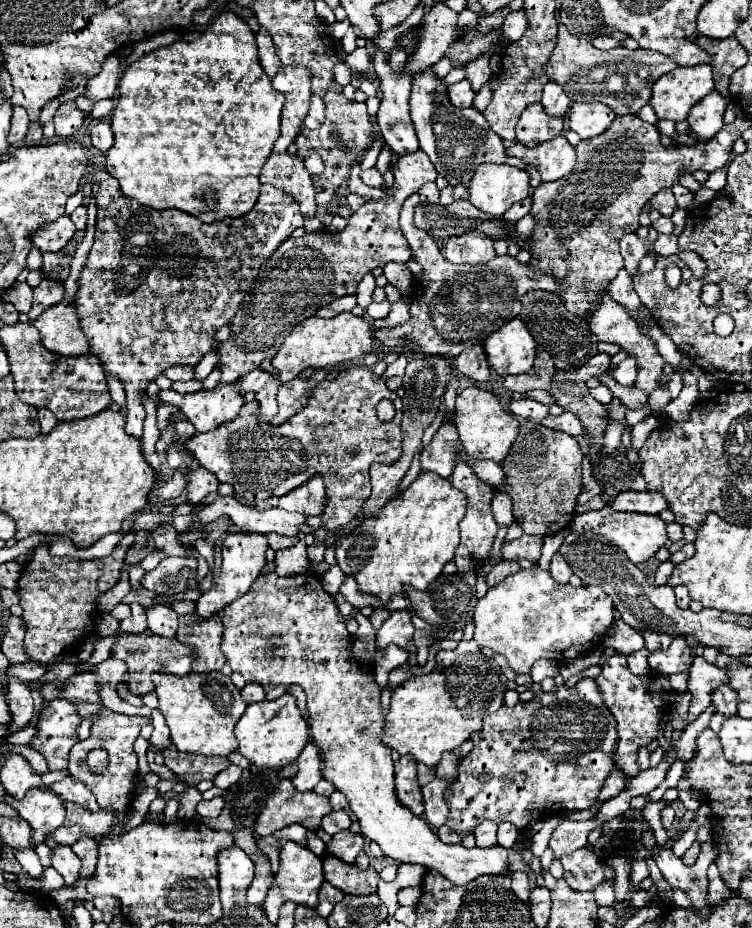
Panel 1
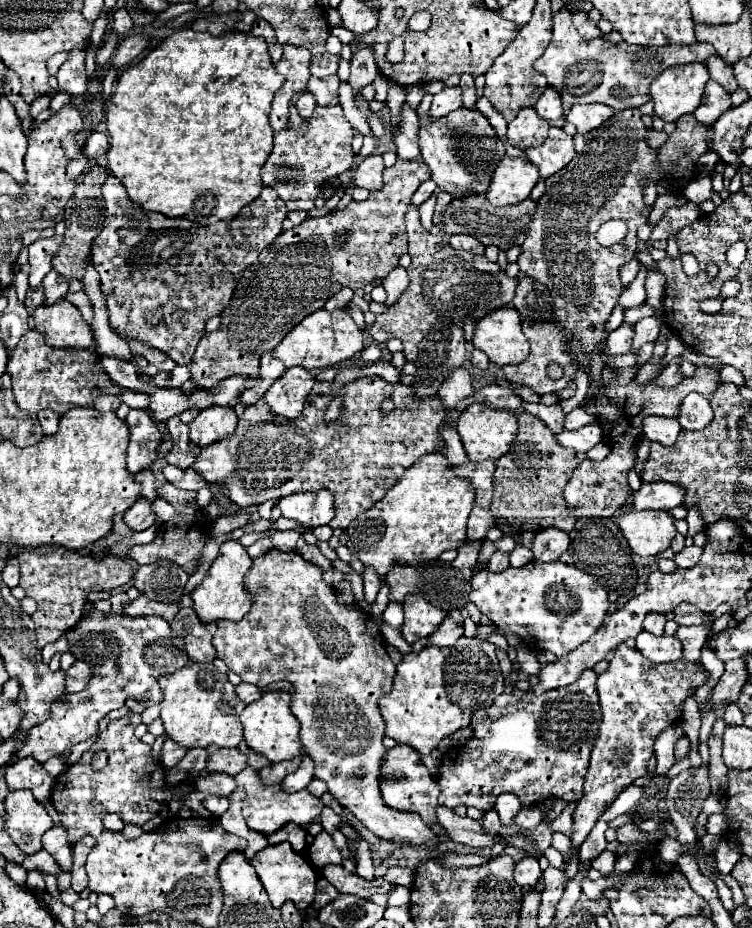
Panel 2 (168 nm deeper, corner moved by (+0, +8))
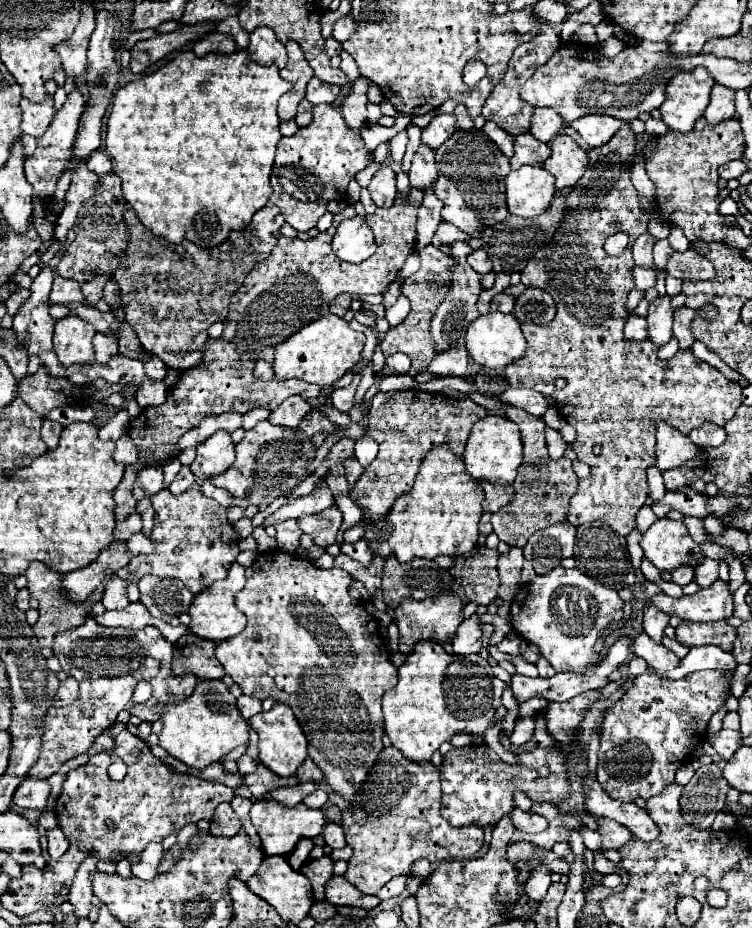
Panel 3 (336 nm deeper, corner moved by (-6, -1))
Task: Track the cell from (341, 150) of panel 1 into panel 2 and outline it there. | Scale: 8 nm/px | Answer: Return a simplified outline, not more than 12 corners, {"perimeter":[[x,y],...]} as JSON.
{"perimeter":[[311,76],[307,88],[319,106],[339,104],[339,78]]}

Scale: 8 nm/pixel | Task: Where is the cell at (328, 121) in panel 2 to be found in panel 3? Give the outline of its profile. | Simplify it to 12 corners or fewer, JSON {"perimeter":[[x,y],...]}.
{"perimeter":[[341,111],[277,145],[269,205],[309,231],[367,165]]}

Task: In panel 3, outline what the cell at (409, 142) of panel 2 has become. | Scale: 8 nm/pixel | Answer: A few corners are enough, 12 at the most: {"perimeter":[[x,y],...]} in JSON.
{"perimeter":[[419,145],[409,179],[413,187],[431,187],[437,177],[435,153]]}

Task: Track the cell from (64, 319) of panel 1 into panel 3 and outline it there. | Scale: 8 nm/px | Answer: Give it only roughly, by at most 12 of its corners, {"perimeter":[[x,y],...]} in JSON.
{"perimeter":[[77,315],[55,323],[53,351],[63,367],[93,363],[93,325]]}

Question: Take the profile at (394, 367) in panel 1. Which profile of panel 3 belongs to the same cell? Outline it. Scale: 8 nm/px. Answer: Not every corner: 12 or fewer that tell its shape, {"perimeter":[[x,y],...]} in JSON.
{"perimeter":[[449,349],[427,371],[467,377],[467,351]]}

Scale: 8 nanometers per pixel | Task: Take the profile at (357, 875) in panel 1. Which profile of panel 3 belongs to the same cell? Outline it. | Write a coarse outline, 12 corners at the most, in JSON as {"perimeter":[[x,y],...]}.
{"perimeter":[[333,875],[325,899],[333,905],[373,909],[381,903],[363,895],[343,875]]}

